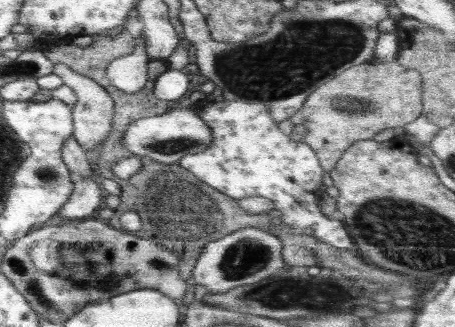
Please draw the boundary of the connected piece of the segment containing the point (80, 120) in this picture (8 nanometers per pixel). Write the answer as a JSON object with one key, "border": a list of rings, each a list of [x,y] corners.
{"border":[[[54,64],[54,74],[62,79],[63,84],[69,86],[75,94],[76,104],[72,107],[73,133],[72,137],[84,150],[93,150],[103,144],[111,131],[114,119],[114,101],[107,90],[94,82],[91,78],[74,72],[65,64]]]}

